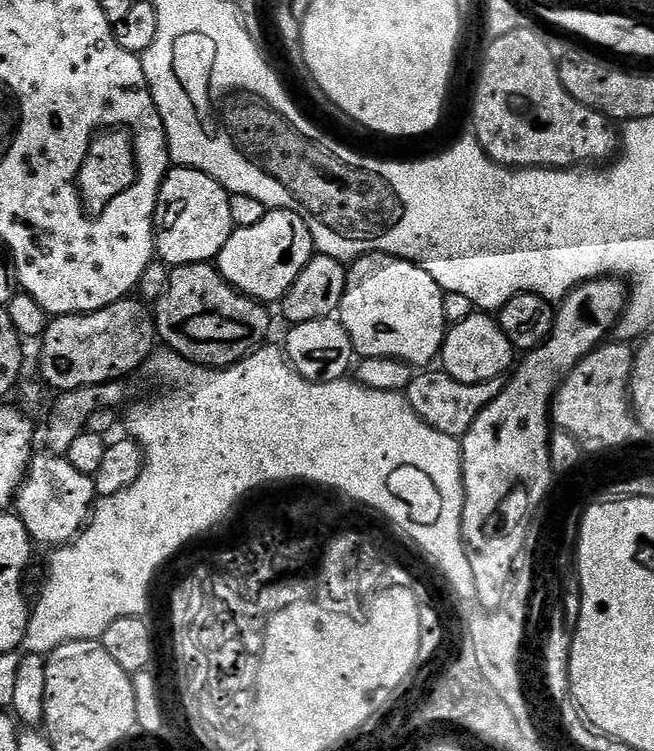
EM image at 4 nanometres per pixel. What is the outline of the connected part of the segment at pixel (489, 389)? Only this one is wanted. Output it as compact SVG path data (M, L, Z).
M420 370L413 375L406 393L408 405L414 410L414 414L418 414L418 418L422 418L422 422L426 422L426 426L457 438L463 438L468 433L478 414L482 414L482 410L486 410L486 406L490 406L490 402L494 402L498 394L502 394L506 383L505 377L499 376L486 382L467 384L458 382L458 378L454 378L449 372L428 371L432 370Z

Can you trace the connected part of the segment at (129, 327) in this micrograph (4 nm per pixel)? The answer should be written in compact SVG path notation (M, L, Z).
M125 298L97 312L85 312L82 316L58 316L49 323L40 344L40 376L60 392L74 390L91 384L108 384L112 380L128 378L135 368L143 369L158 344L156 321L153 313L136 298Z

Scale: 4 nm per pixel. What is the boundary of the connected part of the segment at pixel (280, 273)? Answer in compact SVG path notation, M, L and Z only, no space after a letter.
M274 208L265 211L262 222L255 226L236 228L226 246L222 246L214 264L220 269L225 282L233 284L245 296L261 302L279 302L284 299L290 286L294 286L294 278L302 274L313 255L306 222L302 222L302 218L290 210Z

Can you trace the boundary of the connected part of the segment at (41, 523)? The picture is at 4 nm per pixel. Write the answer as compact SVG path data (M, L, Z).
M47 450L41 452L41 456L40 453L33 455L28 464L28 473L16 492L14 512L37 545L71 544L91 517L98 499L96 482L93 477L82 474L82 470L74 470L64 456L53 456Z

